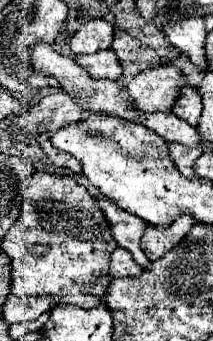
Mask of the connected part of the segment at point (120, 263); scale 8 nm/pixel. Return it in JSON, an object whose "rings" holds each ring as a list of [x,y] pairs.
{"rings":[[[116,248],[112,252],[112,262],[110,262],[110,274],[114,278],[122,278],[122,276],[138,276],[142,274],[142,268],[132,260],[132,254],[124,248]]]}

